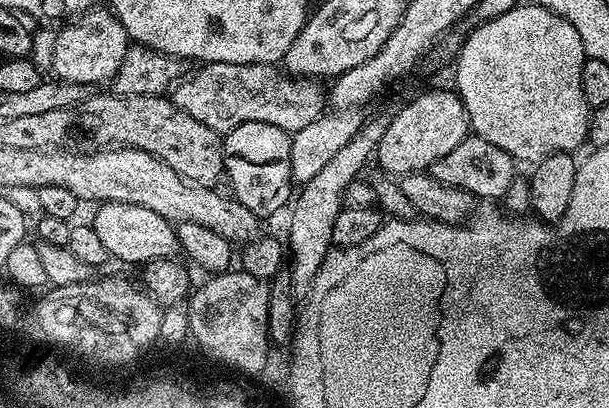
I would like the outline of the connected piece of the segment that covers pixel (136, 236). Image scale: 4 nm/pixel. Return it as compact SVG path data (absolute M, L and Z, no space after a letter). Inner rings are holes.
M102 203L96 208L96 216L90 224L94 233L106 245L113 260L143 265L155 259L170 259L181 254L176 228L172 223L151 209L129 203Z

